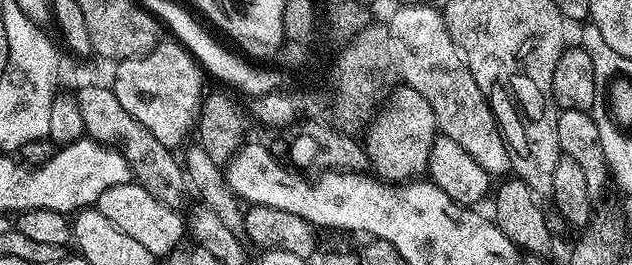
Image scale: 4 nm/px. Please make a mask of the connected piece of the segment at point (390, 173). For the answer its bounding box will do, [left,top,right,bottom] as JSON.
[364,88,439,183]

